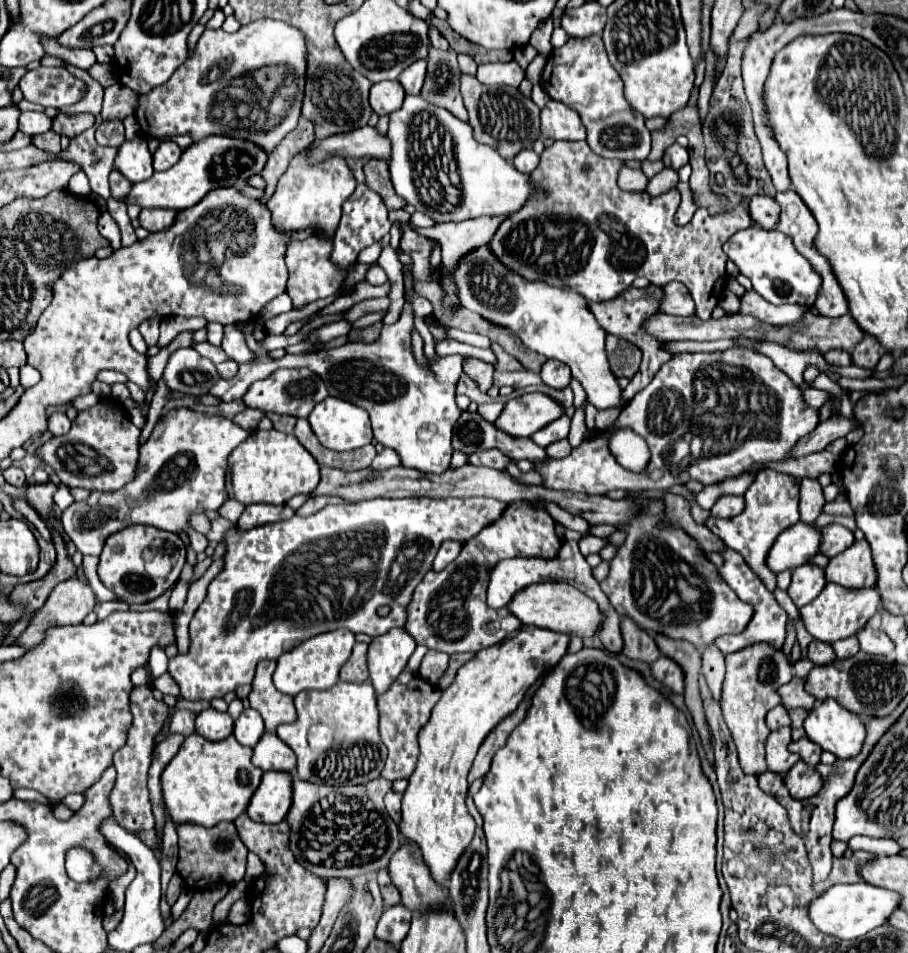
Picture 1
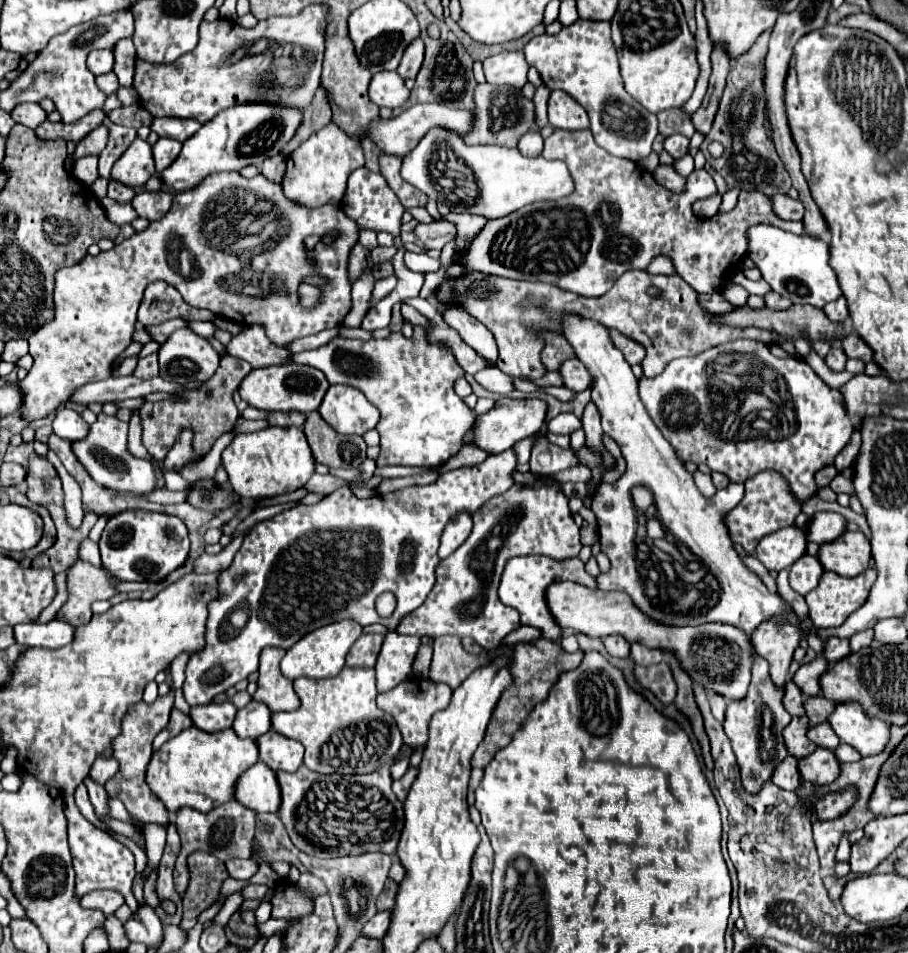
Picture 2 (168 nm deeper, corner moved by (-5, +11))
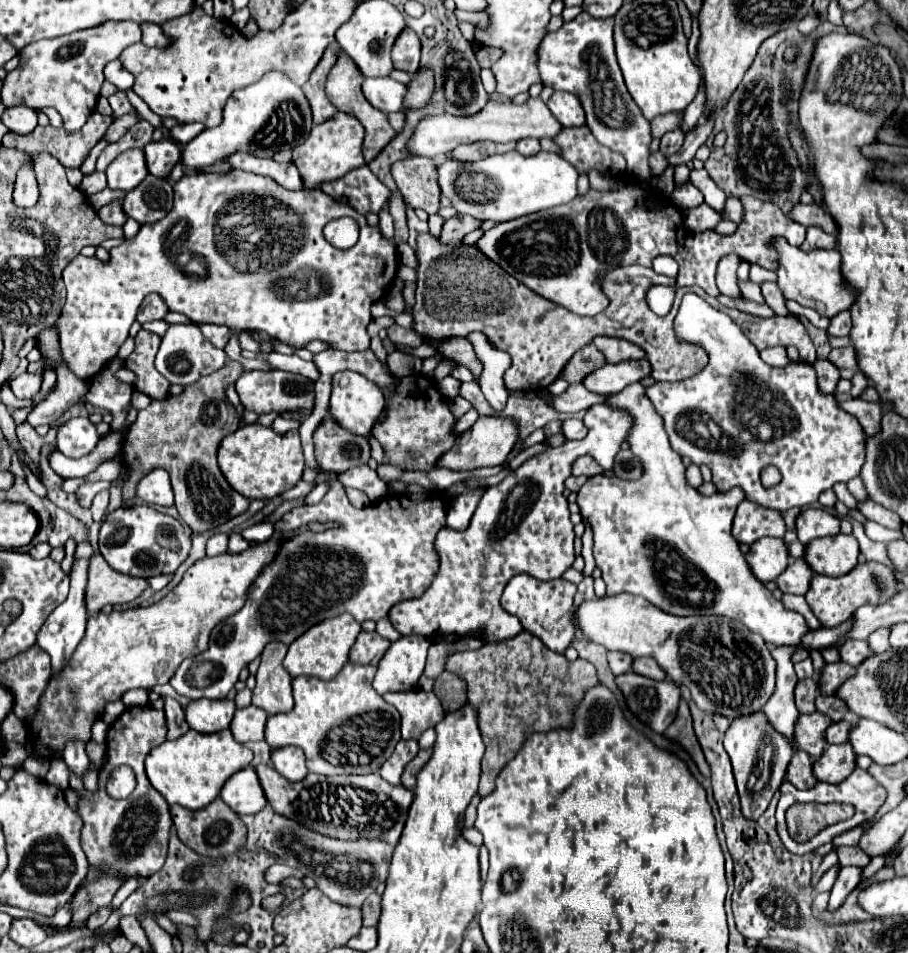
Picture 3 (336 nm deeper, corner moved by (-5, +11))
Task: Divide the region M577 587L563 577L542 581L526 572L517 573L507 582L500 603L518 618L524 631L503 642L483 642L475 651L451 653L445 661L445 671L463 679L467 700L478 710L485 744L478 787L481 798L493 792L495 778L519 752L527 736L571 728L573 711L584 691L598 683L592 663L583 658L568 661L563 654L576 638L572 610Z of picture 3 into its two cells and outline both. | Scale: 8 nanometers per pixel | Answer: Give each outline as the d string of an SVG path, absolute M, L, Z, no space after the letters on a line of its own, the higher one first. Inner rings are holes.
M519 572L507 582L500 603L507 613L518 618L525 631L541 639L549 650L563 654L576 638L572 610L577 587L563 577L542 581L526 572Z
M525 630L503 642L483 642L475 651L457 651L447 657L445 671L463 679L467 700L478 710L479 729L485 744L478 787L481 798L493 792L495 778L519 752L527 736L571 728L573 711L584 691L598 683L593 666L583 658L568 661L564 654L549 650L541 639Z

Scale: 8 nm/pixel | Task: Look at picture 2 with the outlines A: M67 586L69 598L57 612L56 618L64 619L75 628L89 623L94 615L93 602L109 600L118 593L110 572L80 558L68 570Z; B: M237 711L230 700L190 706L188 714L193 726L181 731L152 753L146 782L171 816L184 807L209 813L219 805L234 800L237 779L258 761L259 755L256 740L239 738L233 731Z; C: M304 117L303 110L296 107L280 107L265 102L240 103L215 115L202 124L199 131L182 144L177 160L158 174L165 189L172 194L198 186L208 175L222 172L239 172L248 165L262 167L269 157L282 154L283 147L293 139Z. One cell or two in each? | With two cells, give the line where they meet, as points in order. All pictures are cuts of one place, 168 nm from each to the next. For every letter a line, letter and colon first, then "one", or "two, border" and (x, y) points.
A: one
B: two, border (193, 726), (208, 732), (217, 731), (222, 728), (231, 728)
C: one

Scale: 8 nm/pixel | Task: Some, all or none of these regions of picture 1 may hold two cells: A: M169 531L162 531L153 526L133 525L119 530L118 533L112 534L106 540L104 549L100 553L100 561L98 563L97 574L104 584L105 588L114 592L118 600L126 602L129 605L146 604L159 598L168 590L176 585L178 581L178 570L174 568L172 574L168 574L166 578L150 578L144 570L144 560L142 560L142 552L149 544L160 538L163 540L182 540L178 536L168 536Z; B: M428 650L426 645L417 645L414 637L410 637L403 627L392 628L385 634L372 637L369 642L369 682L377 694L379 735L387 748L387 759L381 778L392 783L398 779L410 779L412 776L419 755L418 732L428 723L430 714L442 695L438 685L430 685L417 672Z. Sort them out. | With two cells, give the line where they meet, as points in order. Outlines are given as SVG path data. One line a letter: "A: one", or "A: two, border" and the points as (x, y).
A: one
B: two, border (417, 645), (405, 666), (387, 690), (377, 695)

